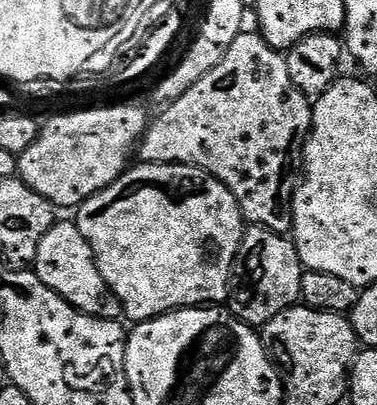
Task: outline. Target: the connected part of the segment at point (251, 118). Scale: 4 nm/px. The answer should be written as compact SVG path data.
M244 31L239 34L237 39L233 39L229 51L225 51L221 63L217 63L217 67L213 67L213 71L209 71L209 75L197 79L197 83L193 83L193 87L189 87L189 91L185 91L185 95L181 95L176 101L170 102L164 108L167 110L156 121L154 118L148 124L147 131L137 146L137 157L139 157L140 162L157 165L196 165L197 168L203 169L211 176L216 177L221 183L225 183L225 187L229 187L233 199L237 199L237 203L241 207L244 222L260 229L272 229L275 233L287 235L291 232L291 215L289 212L291 200L295 198L297 182L300 180L303 167L303 148L308 135L311 134L312 108L313 105L309 98L295 86L293 79L289 79L286 56L280 50L274 49L258 32Z

